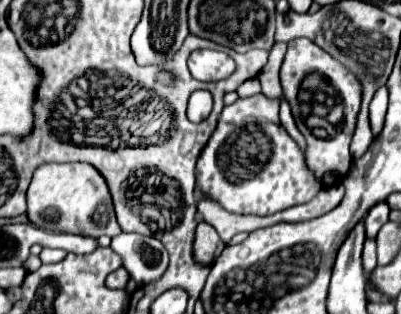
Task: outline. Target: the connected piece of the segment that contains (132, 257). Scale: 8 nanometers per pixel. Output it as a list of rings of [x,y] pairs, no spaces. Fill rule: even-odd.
[[[122,232],[120,236],[112,238],[112,246],[110,248],[122,258],[122,266],[128,270],[128,274],[136,280],[138,286],[146,286],[150,282],[156,282],[168,268],[168,250],[156,238]]]

